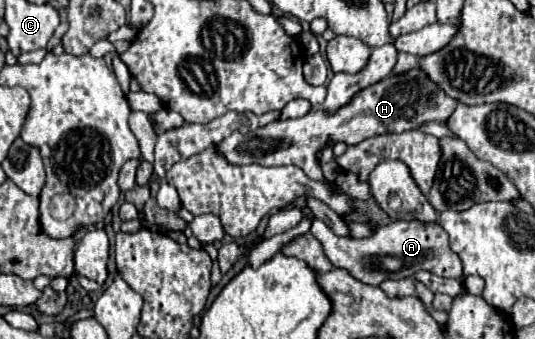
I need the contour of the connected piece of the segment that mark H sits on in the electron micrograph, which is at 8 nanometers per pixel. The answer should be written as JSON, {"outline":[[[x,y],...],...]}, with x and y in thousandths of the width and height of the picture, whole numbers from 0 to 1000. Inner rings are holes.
{"outline":[[[774,198],[759,215],[729,215],[714,239],[673,263],[658,304],[613,333],[606,322],[583,322],[568,345],[557,351],[520,351],[497,375],[486,375],[471,392],[445,392],[437,386],[426,410],[407,422],[411,451],[437,487],[553,487],[572,516],[591,528],[591,457],[609,434],[624,434],[632,416],[647,428],[665,428],[699,398],[721,392],[755,392],[770,381],[785,381],[800,357],[834,363],[837,339],[852,322],[852,292],[830,280],[785,198]]]}

